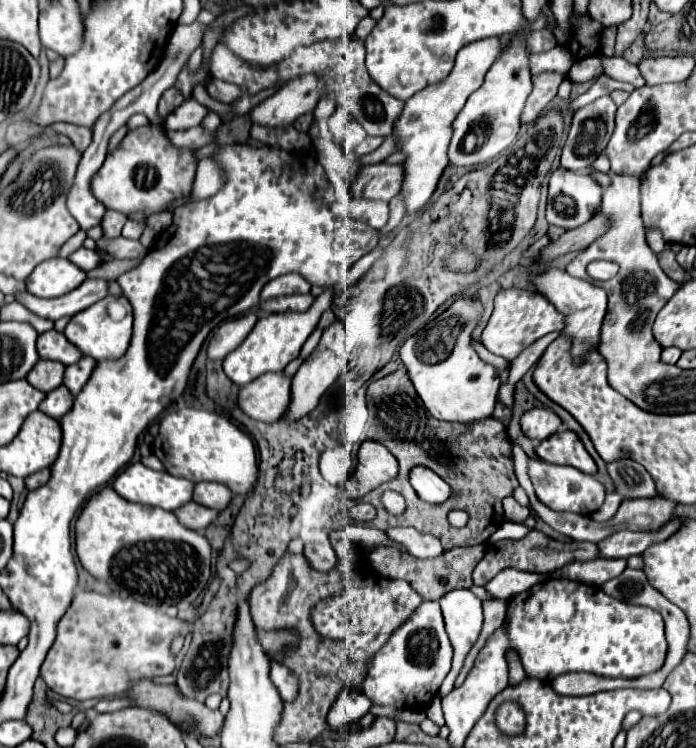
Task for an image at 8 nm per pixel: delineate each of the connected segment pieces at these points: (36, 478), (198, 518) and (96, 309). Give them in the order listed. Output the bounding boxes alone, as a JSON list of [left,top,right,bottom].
[[26,468,50,490],[174,502,218,532],[66,296,132,362]]

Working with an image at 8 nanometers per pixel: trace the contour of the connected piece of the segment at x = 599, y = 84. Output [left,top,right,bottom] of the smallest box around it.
[569,75,635,110]

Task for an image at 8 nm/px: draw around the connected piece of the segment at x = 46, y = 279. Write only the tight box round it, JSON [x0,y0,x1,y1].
[26,260,86,298]

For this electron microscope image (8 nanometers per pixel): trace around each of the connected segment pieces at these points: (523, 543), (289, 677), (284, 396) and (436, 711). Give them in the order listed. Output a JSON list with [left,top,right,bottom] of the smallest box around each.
[[472,530,600,586],[270,664,298,702],[238,372,292,422],[426,698,444,726]]

